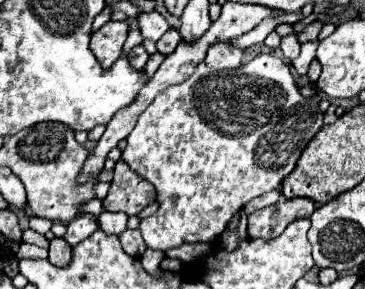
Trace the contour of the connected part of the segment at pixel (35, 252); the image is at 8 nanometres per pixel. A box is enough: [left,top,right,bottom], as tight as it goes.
[16,243,48,259]

